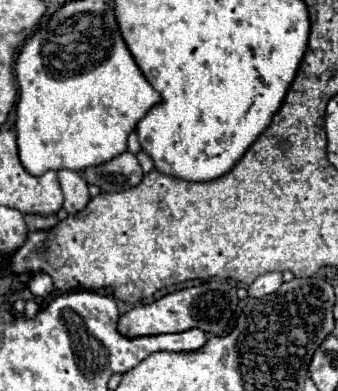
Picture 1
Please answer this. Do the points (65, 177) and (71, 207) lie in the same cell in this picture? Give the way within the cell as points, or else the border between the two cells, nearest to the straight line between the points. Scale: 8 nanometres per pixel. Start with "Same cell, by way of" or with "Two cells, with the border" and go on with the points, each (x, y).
Same cell, by way of (70, 193)

